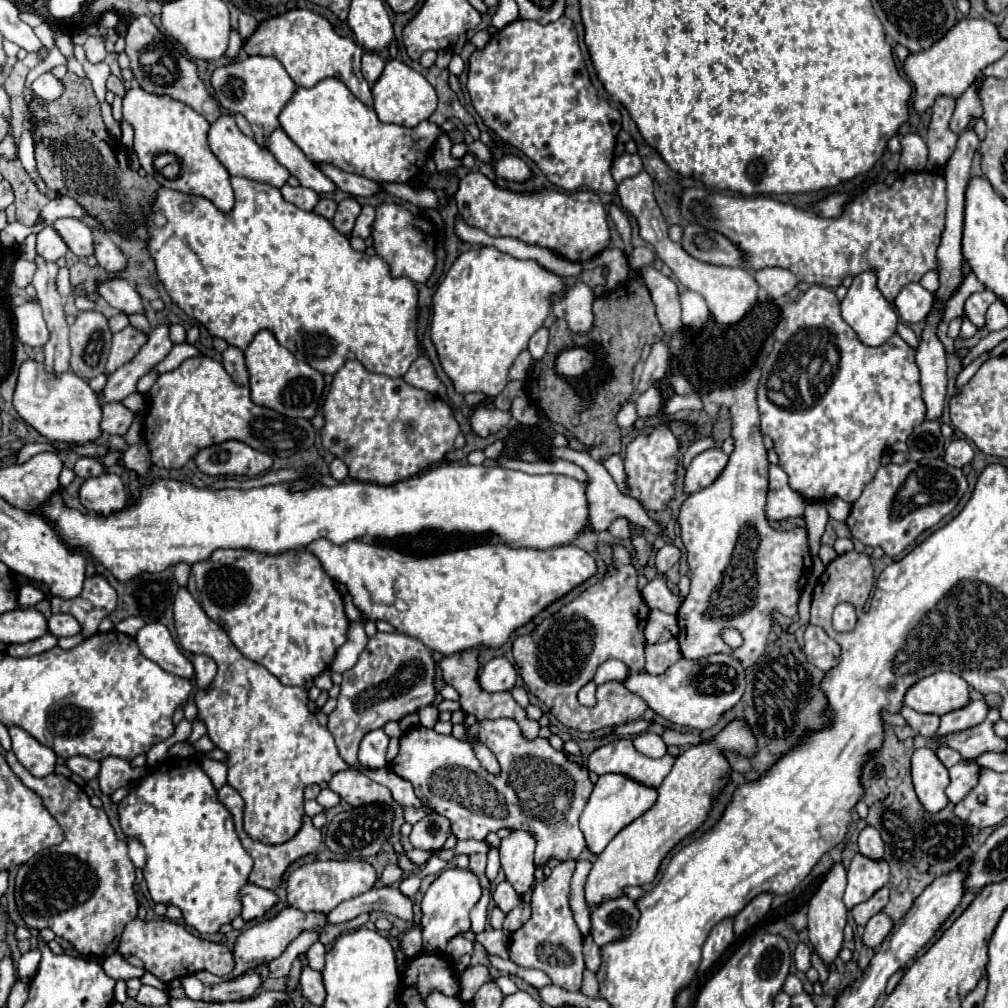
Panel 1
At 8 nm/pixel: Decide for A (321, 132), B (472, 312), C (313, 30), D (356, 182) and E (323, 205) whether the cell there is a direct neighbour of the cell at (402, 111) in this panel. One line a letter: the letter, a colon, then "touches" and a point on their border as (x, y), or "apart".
A: touches (394, 122)
B: apart
C: touches (372, 96)
D: apart
E: apart

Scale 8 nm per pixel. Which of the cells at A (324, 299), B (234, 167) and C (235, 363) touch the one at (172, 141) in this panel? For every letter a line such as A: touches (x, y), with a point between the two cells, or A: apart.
A: touches (205, 197)
B: touches (215, 154)
C: apart

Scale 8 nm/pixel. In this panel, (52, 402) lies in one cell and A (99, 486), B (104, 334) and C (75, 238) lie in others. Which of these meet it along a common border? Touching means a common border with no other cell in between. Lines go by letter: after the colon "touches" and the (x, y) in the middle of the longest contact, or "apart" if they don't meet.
A: apart
B: touches (78, 376)
C: apart

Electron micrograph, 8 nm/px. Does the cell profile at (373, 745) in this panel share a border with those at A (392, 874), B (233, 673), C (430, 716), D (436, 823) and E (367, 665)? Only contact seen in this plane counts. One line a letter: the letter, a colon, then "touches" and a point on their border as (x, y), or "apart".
A: apart
B: touches (371, 768)
C: apart
D: apart
E: touches (361, 739)

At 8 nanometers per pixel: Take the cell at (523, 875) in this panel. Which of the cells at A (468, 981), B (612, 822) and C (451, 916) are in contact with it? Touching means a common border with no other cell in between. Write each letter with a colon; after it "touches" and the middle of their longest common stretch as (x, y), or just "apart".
A: apart
B: apart
C: apart

